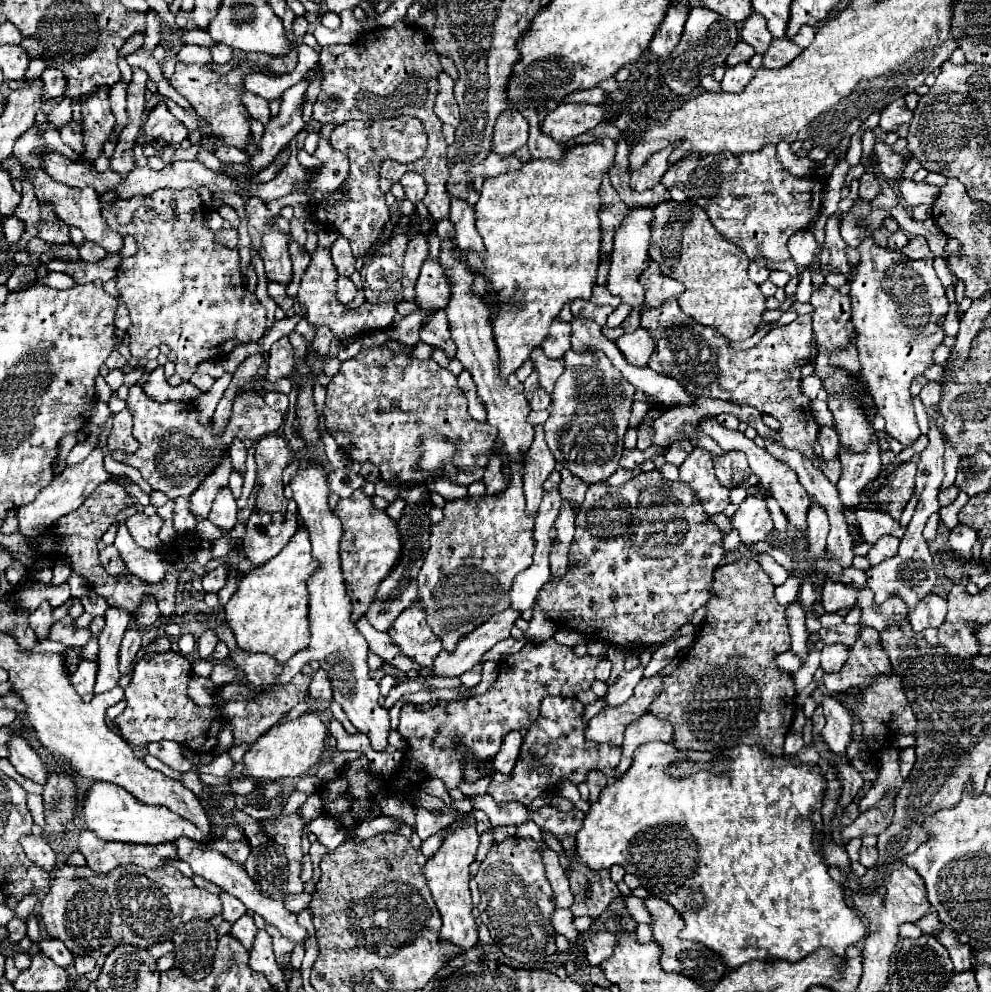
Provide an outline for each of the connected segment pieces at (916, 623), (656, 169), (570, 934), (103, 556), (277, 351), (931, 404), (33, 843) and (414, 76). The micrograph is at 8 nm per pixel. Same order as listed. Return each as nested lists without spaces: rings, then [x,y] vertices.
[[[928,593],[910,613],[910,625],[914,631],[924,631],[928,627],[940,627],[946,619],[946,599]]]
[[[672,147],[658,151],[644,165],[634,169],[632,179],[630,179],[630,187],[636,189],[636,191],[646,191],[646,189],[652,189],[654,185],[658,185],[660,177],[668,169],[668,155],[670,153],[672,153]]]
[[[556,909],[554,917],[552,917],[554,929],[556,929],[562,937],[566,937],[568,943],[576,943],[576,935],[578,935],[578,931],[576,931],[574,925],[572,925],[572,921],[574,921],[574,915],[572,915],[570,909]]]
[[[108,545],[108,547],[104,547],[104,549],[100,551],[100,563],[102,563],[102,567],[104,567],[110,575],[114,575],[114,577],[118,577],[118,575],[122,575],[122,573],[128,571],[114,545]]]
[[[282,337],[272,345],[268,353],[268,361],[270,361],[270,369],[266,379],[270,383],[276,383],[278,379],[290,375],[290,369],[294,367],[294,347],[290,345],[288,337]]]
[[[930,381],[930,383],[922,389],[920,397],[922,397],[922,401],[924,401],[924,407],[926,407],[928,415],[932,415],[932,413],[938,409],[938,405],[940,405],[940,393],[942,393],[942,381],[940,381],[940,383],[932,383],[932,381]]]
[[[34,835],[22,837],[20,845],[22,845],[24,853],[30,857],[30,861],[34,861],[38,867],[46,869],[48,873],[54,871],[54,867],[56,867],[56,855],[54,855],[52,847],[46,845],[46,841],[42,837],[34,837]]]
[[[396,21],[392,27],[380,27],[380,39],[374,35],[360,37],[350,45],[328,45],[320,51],[320,67],[324,71],[322,91],[314,103],[314,119],[320,125],[342,125],[348,121],[374,121],[374,119],[390,119],[398,115],[414,115],[422,121],[428,133],[428,149],[426,153],[414,161],[414,163],[394,163],[384,161],[380,167],[380,175],[384,179],[390,179],[392,183],[398,183],[400,177],[408,171],[416,171],[426,179],[427,193],[422,202],[430,211],[430,215],[440,221],[448,217],[450,211],[450,195],[446,193],[446,179],[448,179],[448,165],[446,165],[446,141],[442,137],[442,121],[432,111],[436,93],[438,93],[438,73],[442,73],[442,65],[438,61],[438,53],[430,41],[430,37],[416,25],[406,25],[404,21]]]

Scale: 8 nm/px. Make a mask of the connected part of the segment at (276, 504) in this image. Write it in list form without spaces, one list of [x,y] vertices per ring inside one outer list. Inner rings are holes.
[[[270,435],[256,443],[258,479],[262,481],[262,489],[258,493],[258,507],[268,509],[270,513],[286,513],[288,501],[284,497],[282,471],[288,463],[292,463],[292,459],[294,453],[280,435]]]

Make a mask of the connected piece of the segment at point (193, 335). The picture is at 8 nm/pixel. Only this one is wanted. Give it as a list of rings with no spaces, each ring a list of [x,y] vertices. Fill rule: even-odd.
[[[162,189],[148,197],[118,199],[104,205],[102,215],[112,231],[122,237],[132,235],[138,241],[136,255],[122,259],[116,275],[118,295],[124,299],[132,319],[128,327],[132,357],[142,359],[152,347],[166,343],[178,355],[176,373],[188,381],[202,361],[224,359],[236,345],[254,343],[266,333],[266,309],[242,283],[240,255],[236,249],[214,243],[214,231],[206,227],[206,213],[194,189]]]

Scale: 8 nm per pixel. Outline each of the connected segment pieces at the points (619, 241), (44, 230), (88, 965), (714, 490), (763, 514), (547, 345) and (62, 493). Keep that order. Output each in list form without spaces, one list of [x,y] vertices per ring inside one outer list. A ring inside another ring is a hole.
[[[634,207],[634,209],[630,209],[630,213],[624,217],[624,221],[614,231],[614,251],[612,251],[612,263],[610,263],[608,291],[612,295],[622,297],[624,303],[634,307],[630,317],[622,323],[624,327],[626,327],[626,323],[632,323],[632,331],[636,331],[640,327],[638,305],[642,303],[642,285],[640,285],[638,277],[650,265],[648,247],[650,247],[650,227],[652,227],[652,221],[654,221],[654,207]]]
[[[40,205],[40,233],[38,237],[42,237],[44,241],[50,243],[70,243],[70,233],[68,233],[68,225],[64,221],[58,221],[58,217],[54,217],[54,213],[50,213],[48,205]]]
[[[88,955],[76,957],[76,959],[74,959],[74,967],[76,967],[76,971],[78,971],[80,975],[86,975],[88,971],[92,971],[92,969],[94,969],[94,959],[92,959],[92,957],[88,957]]]
[[[696,447],[680,465],[680,479],[692,485],[708,515],[722,513],[730,503],[730,489],[722,487],[714,475],[714,455]]]
[[[758,487],[758,493],[748,495],[746,501],[740,503],[740,509],[732,517],[734,529],[740,533],[742,543],[756,543],[764,541],[766,535],[774,529],[770,511],[766,507],[766,497],[770,495],[768,489]]]
[[[554,319],[554,325],[550,327],[546,341],[542,343],[542,351],[550,359],[562,359],[568,349],[570,349],[570,323]]]
[[[96,447],[84,461],[66,467],[62,475],[54,477],[54,481],[36,495],[36,501],[32,501],[32,503],[24,505],[22,509],[18,509],[20,533],[26,535],[26,537],[36,537],[38,533],[44,533],[60,517],[64,517],[68,513],[74,513],[74,509],[78,509],[100,483],[110,481],[112,475],[104,467],[104,455],[106,455],[106,451],[102,447]]]

